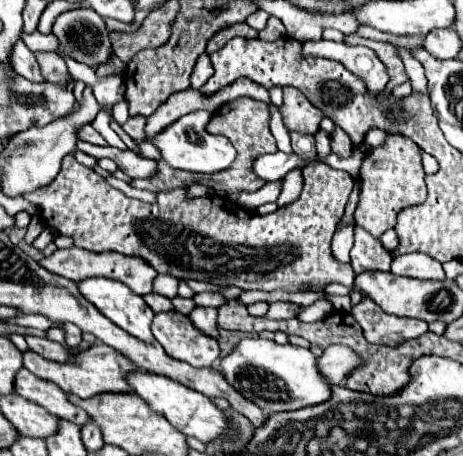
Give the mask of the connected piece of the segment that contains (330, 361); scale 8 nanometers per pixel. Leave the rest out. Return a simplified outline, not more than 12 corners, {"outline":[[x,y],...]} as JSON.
{"outline":[[330,345],[318,357],[328,383],[344,385],[360,359],[346,345]]}

